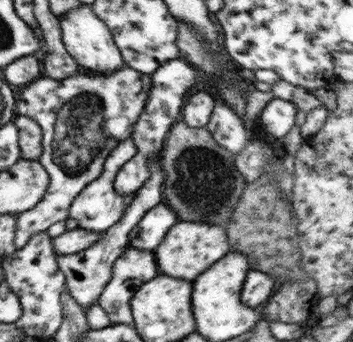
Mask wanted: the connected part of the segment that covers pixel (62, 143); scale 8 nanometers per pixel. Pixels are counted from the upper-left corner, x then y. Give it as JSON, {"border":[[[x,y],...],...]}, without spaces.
{"border":[[[124,66],[110,75],[78,75],[64,80],[43,76],[20,90],[18,114],[33,118],[43,132],[43,153],[38,162],[49,174],[49,187],[34,208],[17,214],[17,249],[24,247],[34,234],[68,219],[70,205],[78,193],[102,174],[107,155],[126,140],[126,120],[134,124],[141,118],[152,88],[150,75]]]}

